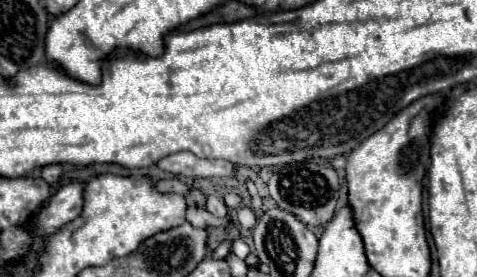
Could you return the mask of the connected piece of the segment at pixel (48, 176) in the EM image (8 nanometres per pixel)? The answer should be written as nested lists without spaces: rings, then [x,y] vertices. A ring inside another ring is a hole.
[[[50,164],[50,166],[44,166],[42,168],[42,178],[48,182],[48,184],[56,184],[58,178],[62,174],[62,166],[60,164]]]

